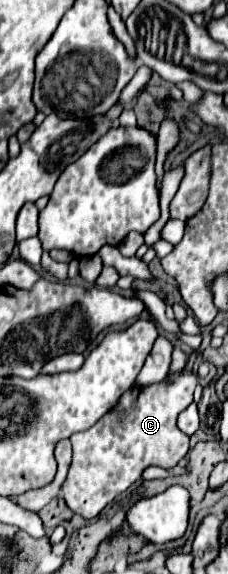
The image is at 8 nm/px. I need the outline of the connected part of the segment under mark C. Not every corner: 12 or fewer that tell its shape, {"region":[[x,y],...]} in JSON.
{"region":[[173,346],[157,384],[131,386],[77,432],[61,494],[95,518],[149,466],[189,450],[175,420],[195,372]]}

